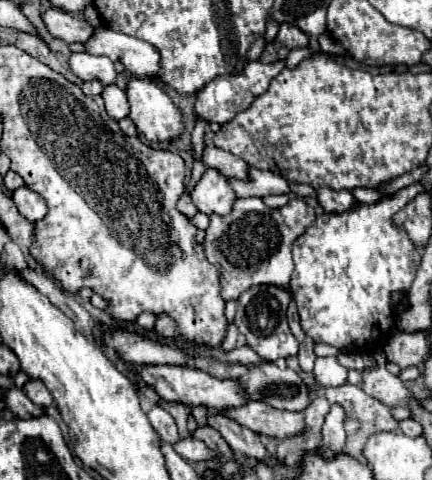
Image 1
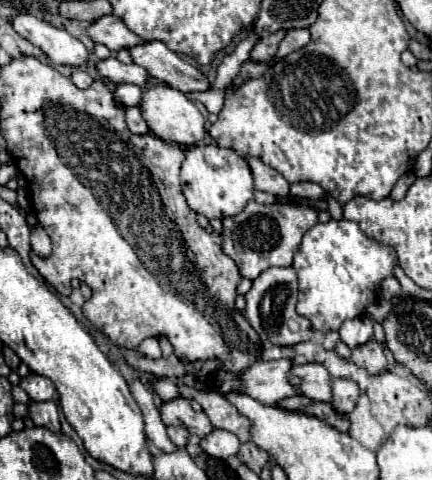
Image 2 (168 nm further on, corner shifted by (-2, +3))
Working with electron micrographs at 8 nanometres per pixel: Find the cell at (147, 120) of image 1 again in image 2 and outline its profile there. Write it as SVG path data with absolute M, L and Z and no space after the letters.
M166 84L148 86L144 90L144 100L142 100L140 108L142 108L144 120L148 122L148 128L164 142L176 142L180 146L194 146L206 134L204 116L200 114L200 110L192 104L192 100L186 94L182 94L180 90L174 90Z

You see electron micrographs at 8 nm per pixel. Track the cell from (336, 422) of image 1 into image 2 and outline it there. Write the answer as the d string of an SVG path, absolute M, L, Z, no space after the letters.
M336 378L332 388L334 388L334 398L332 398L334 408L344 414L352 412L360 396L360 388L356 386L356 382L352 382L350 378Z

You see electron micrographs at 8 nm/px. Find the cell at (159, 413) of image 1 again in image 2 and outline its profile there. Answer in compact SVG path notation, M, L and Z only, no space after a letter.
M168 426L168 438L170 438L178 448L184 448L184 446L188 444L188 436L190 436L190 432L188 432L188 430Z

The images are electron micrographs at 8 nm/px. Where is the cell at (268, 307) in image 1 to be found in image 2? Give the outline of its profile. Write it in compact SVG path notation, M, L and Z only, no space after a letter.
M268 268L260 274L252 288L246 294L246 308L244 316L250 326L260 334L262 340L270 340L278 346L294 346L298 342L308 340L308 332L312 324L308 318L296 312L296 296L298 296L298 278L296 270L292 268Z

